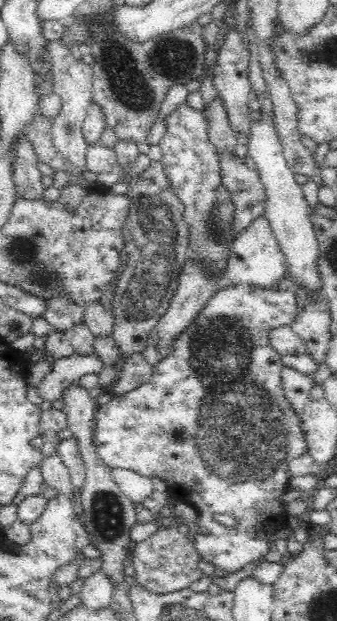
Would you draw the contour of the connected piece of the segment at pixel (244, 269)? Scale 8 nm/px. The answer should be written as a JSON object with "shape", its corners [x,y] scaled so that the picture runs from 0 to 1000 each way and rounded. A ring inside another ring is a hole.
{"shape":[[[769,346],[709,375],[682,395],[682,411],[668,436],[671,454],[691,456],[697,461],[766,461],[766,465],[795,467],[843,446],[846,412],[795,353],[783,346]]]}

